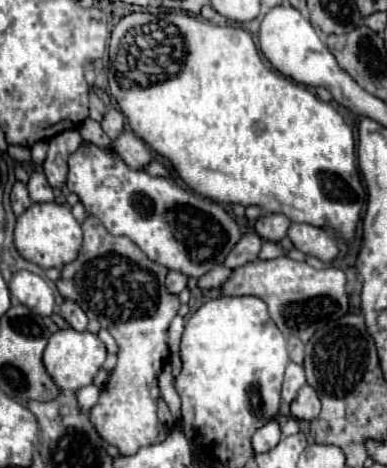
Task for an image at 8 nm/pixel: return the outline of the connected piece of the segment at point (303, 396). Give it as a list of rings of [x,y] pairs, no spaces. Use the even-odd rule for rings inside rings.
[[[309,384],[301,386],[297,398],[291,402],[291,414],[297,416],[297,420],[313,420],[315,416],[319,416],[319,410],[321,402],[317,398],[317,392]]]

